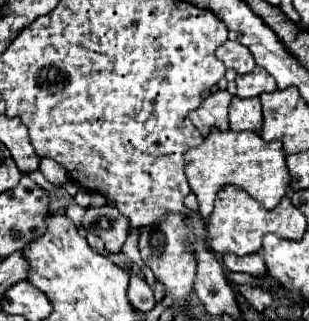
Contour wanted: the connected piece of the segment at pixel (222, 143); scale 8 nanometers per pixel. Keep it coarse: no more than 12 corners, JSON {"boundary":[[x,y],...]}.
{"boundary":[[210,131],[184,155],[204,221],[234,185],[266,207],[288,191],[280,141]]}

